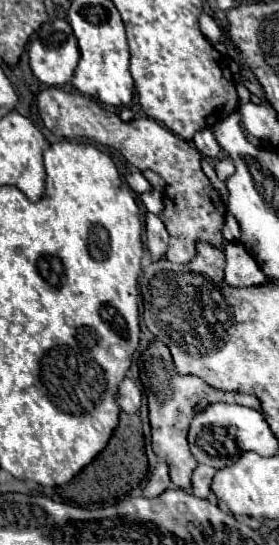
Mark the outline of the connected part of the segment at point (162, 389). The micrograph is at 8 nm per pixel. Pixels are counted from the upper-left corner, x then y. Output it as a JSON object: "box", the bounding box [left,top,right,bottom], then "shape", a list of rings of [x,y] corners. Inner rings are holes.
{"box":[139,342,261,490],"shape":[[[153,342],[139,358],[141,366],[141,382],[147,392],[149,402],[149,420],[151,420],[151,434],[153,434],[153,452],[169,464],[171,482],[177,488],[191,490],[191,474],[197,468],[197,460],[193,458],[189,444],[187,444],[187,430],[195,414],[203,412],[213,402],[229,402],[229,404],[241,404],[249,406],[253,410],[259,410],[261,404],[257,398],[241,392],[219,392],[205,384],[197,376],[181,376],[175,372],[169,348],[163,342]]]}

